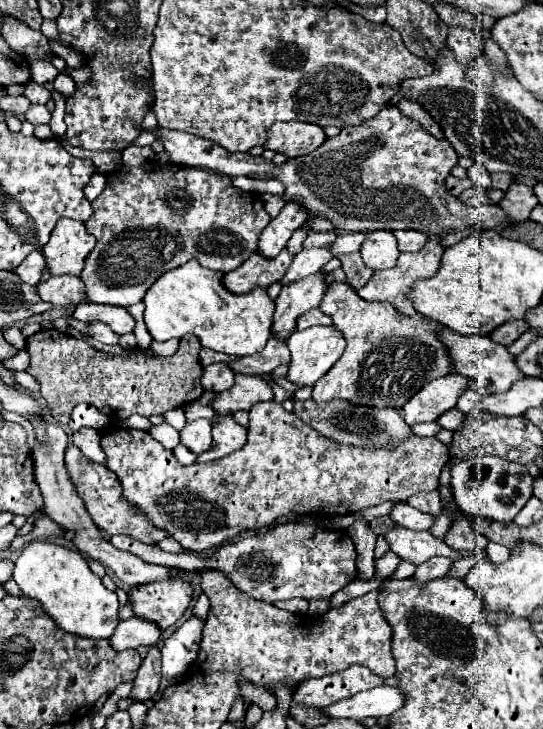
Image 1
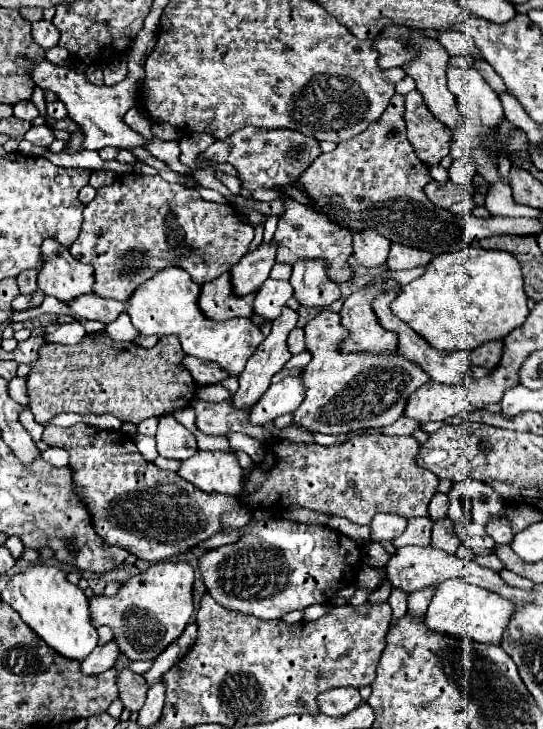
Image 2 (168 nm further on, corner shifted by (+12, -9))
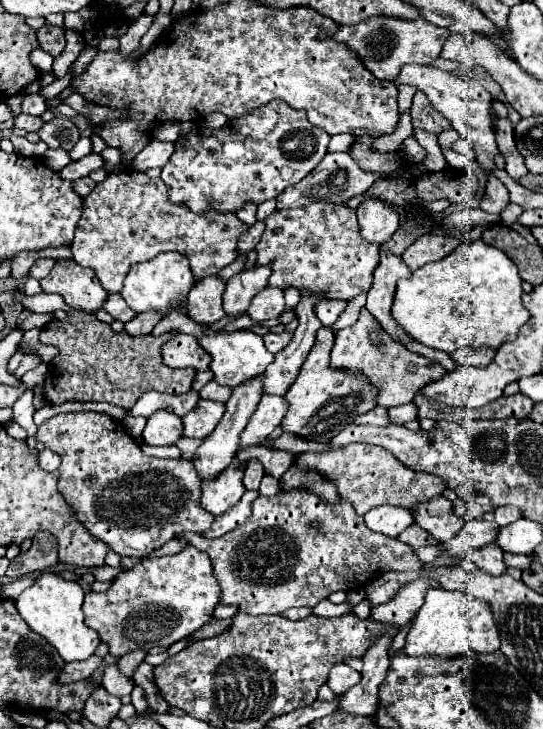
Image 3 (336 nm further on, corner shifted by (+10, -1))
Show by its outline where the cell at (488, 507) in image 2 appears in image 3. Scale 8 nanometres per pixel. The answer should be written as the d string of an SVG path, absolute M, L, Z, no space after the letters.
M488 543L488 545L480 547L480 549L476 549L476 551L470 555L470 559L472 559L482 571L486 571L486 573L490 573L490 575L494 575L494 577L498 577L498 575L502 575L502 573L506 571L506 565L504 565L504 561L502 561L502 551L500 551L494 543Z

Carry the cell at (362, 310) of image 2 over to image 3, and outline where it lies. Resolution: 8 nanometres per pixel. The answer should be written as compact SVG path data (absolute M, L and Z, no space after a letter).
M368 309L360 313L360 319L352 327L346 327L336 333L336 343L330 351L330 357L332 357L330 367L362 373L370 381L370 385L378 389L376 407L384 407L384 409L410 403L424 385L438 381L446 375L446 369L438 361L430 361L422 355L414 355L404 345L396 343L390 335L386 335L386 331L368 313Z

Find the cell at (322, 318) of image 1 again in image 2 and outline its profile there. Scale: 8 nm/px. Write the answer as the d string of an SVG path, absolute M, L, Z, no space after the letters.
M296 327L296 329L290 331L290 353L296 355L296 353L300 353L300 351L304 351L304 349L306 349L304 331L302 331L300 327Z

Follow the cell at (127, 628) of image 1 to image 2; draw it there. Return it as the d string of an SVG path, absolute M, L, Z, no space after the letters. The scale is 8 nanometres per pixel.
M114 641L106 643L106 645L98 645L96 651L92 651L92 655L88 655L88 659L84 659L82 663L82 671L86 675L96 675L96 673L104 673L106 669L110 669L116 661L116 657L120 655L118 647Z

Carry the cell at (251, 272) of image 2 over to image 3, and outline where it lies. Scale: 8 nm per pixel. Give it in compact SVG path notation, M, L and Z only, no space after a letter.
M252 267L248 271L242 271L234 275L226 283L224 291L224 311L230 317L240 317L248 311L250 301L258 291L262 291L268 283L270 277L270 267Z

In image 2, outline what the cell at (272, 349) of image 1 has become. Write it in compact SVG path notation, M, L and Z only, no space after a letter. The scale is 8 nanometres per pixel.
M186 357L184 367L190 371L190 375L194 377L194 381L198 385L216 385L216 383L224 381L226 377L230 377L228 371L220 371L218 363L202 361L198 357Z

